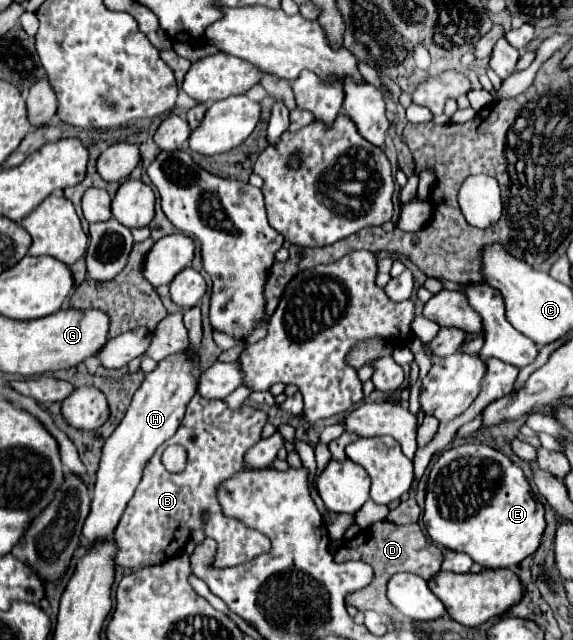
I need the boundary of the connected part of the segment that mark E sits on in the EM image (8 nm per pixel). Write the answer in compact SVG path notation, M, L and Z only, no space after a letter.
M465 443L447 449L431 467L427 481L427 499L423 513L425 529L429 537L451 551L467 553L475 563L483 567L511 567L519 565L525 557L537 551L545 531L543 505L531 495L531 487L523 471L501 451L489 445Z

